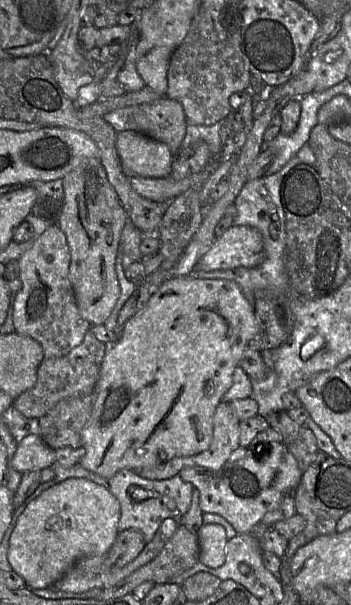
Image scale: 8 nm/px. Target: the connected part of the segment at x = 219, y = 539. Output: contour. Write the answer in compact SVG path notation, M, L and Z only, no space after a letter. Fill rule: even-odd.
M202 524L197 532L199 561L211 568L222 566L226 560L226 530L219 524Z

